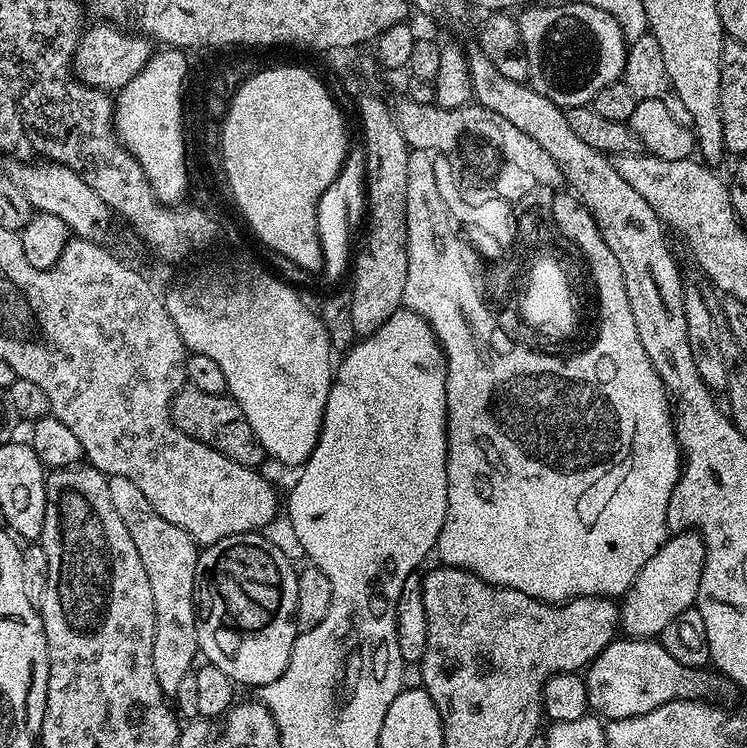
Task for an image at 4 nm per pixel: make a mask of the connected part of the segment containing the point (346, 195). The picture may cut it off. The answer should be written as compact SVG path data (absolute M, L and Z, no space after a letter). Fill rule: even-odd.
M360 146L349 147L348 153L344 155L344 164L340 168L340 173L334 178L334 182L330 182L330 186L326 186L326 194L322 194L322 198L318 202L318 238L320 239L320 245L322 246L322 258L324 259L324 270L323 275L325 277L329 276L332 280L345 279L346 273L350 268L350 253L354 248L354 240L352 244L352 231L359 229L361 225L365 223L366 220L366 193L364 191L364 175L366 174L366 162L364 161L364 149Z

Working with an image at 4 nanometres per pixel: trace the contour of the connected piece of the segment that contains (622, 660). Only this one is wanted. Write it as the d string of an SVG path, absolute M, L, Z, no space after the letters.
M617 638L593 658L586 669L588 703L605 721L634 718L658 710L666 702L707 697L708 676L704 668L691 668L670 658L656 638Z

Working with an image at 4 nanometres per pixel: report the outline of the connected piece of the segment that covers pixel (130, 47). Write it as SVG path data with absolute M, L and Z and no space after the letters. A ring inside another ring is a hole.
M96 22L96 25L85 27L76 52L72 55L72 70L75 79L81 84L92 88L101 88L103 92L111 93L118 90L146 66L154 51L153 41L146 36L133 34L117 25L107 22Z

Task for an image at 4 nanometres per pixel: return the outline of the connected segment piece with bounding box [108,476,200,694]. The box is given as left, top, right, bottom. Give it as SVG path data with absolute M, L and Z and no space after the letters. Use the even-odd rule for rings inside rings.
M110 476L108 485L110 502L114 502L118 518L122 518L122 522L126 522L126 530L130 530L138 558L142 558L142 566L146 566L146 578L150 578L150 591L154 593L154 674L158 674L158 682L166 694L175 694L178 682L182 682L187 672L193 671L200 652L195 597L196 563L200 557L198 545L190 534L186 534L186 530L182 530L182 526L166 522L166 518L162 518L162 514L146 502L146 494L142 494L130 478Z

